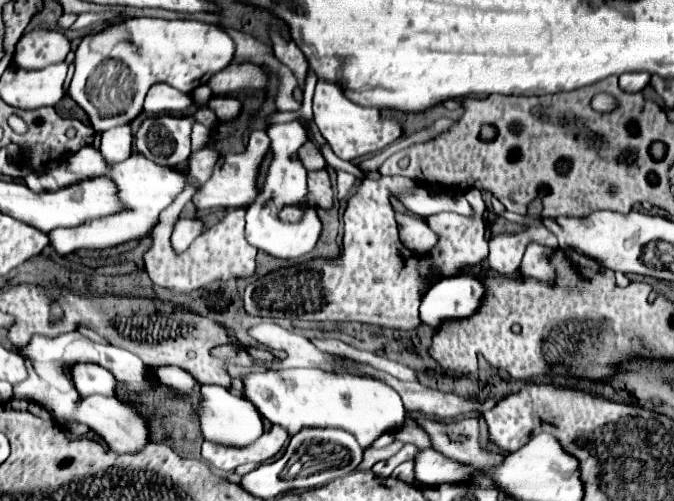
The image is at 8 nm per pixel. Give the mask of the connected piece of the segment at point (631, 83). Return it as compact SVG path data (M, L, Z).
M624 73L620 75L620 89L628 93L638 93L646 85L650 85L650 75L648 73Z

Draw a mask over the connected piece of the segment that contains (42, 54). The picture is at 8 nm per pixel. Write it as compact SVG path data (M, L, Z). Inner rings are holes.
M32 29L16 43L14 65L26 71L38 71L64 61L70 51L72 43L64 33L52 29Z

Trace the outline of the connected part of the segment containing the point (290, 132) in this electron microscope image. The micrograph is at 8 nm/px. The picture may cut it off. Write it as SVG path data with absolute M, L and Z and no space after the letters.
M300 121L290 123L278 123L268 127L268 137L272 141L272 163L268 169L266 183L258 195L258 199L248 207L246 213L246 241L256 247L258 251L264 251L266 255L272 255L276 259L284 261L298 261L306 253L314 249L320 237L322 223L314 208L306 209L301 221L296 224L281 224L278 211L282 205L294 205L304 199L306 195L306 169L304 163L298 159L298 149L310 139L306 127Z

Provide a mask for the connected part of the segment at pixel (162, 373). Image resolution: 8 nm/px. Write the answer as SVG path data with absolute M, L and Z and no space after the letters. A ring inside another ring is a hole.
M146 367L148 375L152 375L152 379L156 379L158 383L166 385L166 387L172 387L176 391L176 395L188 395L192 393L192 389L198 385L198 381L188 373L184 371L182 367Z

